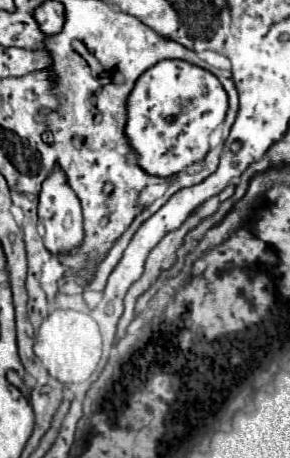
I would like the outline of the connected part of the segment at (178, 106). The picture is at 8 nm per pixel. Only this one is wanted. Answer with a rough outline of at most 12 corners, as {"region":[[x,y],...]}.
{"region":[[160,61],[130,93],[138,165],[170,177],[206,157],[228,113],[216,75]]}

